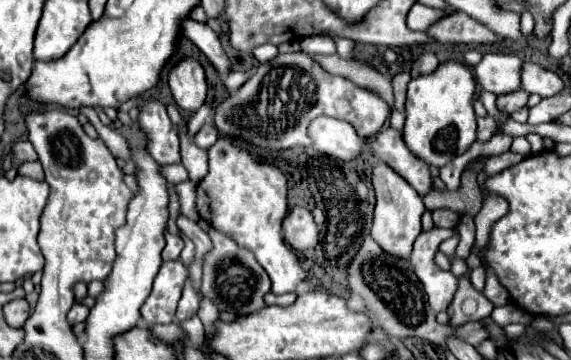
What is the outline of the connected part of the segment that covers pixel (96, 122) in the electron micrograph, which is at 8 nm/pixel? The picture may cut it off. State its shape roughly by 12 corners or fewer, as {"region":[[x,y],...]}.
{"region":[[80,108],[116,158],[130,158],[122,134],[104,126],[94,108]]}

